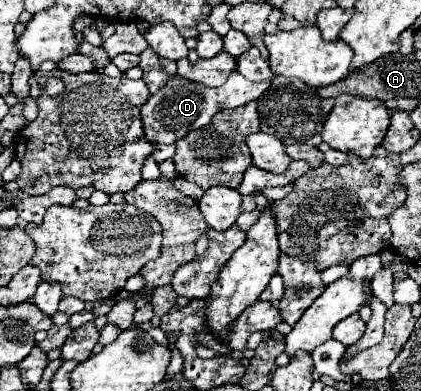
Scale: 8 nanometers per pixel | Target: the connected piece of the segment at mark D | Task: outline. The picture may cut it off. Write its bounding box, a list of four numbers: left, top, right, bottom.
[141,71,271,145]

